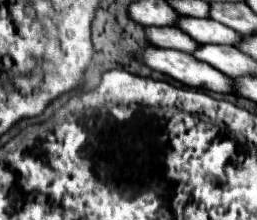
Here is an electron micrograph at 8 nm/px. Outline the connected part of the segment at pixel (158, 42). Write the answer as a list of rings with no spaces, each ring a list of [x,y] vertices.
[[[147,27],[145,33],[147,33],[147,39],[155,47],[175,49],[175,51],[183,51],[183,53],[191,53],[191,51],[195,51],[195,47],[199,47],[199,43],[195,43],[195,39],[191,39],[185,31],[179,31],[177,27]]]

